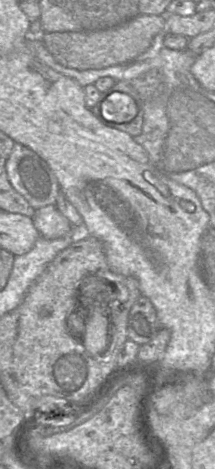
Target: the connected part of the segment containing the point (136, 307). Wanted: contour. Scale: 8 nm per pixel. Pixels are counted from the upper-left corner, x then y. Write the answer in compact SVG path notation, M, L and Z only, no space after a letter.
M140 296L130 309L128 316L128 339L138 345L150 342L157 334L161 325L152 302Z

